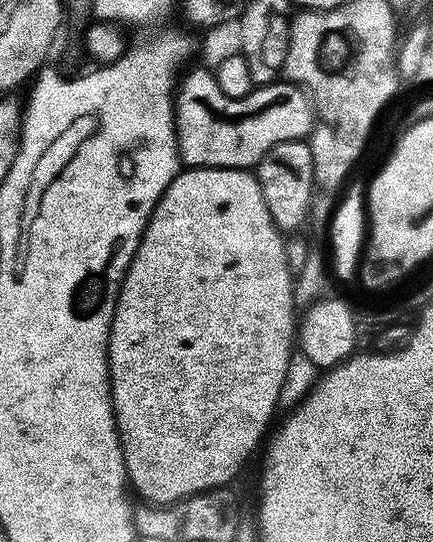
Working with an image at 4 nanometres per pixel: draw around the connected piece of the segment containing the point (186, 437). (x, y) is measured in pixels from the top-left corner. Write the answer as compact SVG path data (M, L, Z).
M190 168L182 171L163 194L147 226L143 242L131 262L129 273L121 283L109 339L109 380L113 384L113 412L117 415L125 470L129 473L132 491L136 495L138 492L144 503L168 506L190 500L192 496L224 489L256 454L261 439L263 444L270 435L274 427L273 415L277 412L277 403L280 402L281 395L285 392L285 383L289 380L289 363L293 360L293 350L295 354L295 333L299 328L299 312L297 314L293 309L295 274L287 262L286 243L286 237L271 218L271 210L267 210L267 198L263 198L261 183L252 171Z

